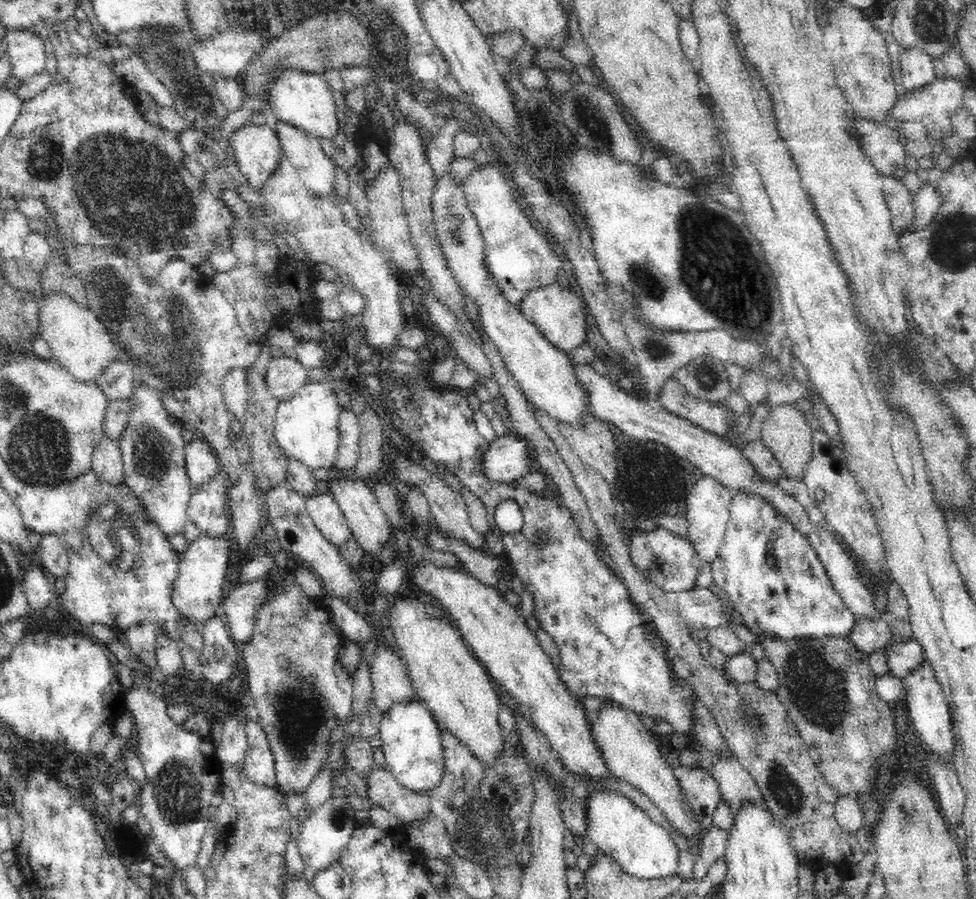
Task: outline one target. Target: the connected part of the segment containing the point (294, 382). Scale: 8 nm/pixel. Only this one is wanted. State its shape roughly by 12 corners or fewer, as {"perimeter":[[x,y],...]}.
{"perimeter":[[281,357],[271,360],[265,383],[277,403],[308,381],[308,370]]}

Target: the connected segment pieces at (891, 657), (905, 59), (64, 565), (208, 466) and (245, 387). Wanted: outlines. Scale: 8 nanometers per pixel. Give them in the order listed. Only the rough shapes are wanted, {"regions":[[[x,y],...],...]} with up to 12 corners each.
{"regions":[[[912,638],[884,647],[888,672],[902,679],[924,656]],[[920,49],[901,54],[901,93],[911,95],[937,76]],[[42,535],[39,556],[51,578],[68,574],[69,552],[56,535]],[[198,434],[185,444],[193,488],[220,472],[213,447]],[[250,370],[226,374],[222,393],[239,421],[249,407]]]}

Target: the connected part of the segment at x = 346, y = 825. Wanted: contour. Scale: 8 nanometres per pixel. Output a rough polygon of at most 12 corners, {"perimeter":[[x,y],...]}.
{"perimeter":[[346,794],[303,821],[306,872],[341,860],[362,821]]}

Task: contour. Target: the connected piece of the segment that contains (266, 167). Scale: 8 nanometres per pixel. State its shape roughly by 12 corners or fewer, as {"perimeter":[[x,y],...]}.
{"perimeter":[[271,119],[236,131],[234,150],[251,190],[286,156]]}

